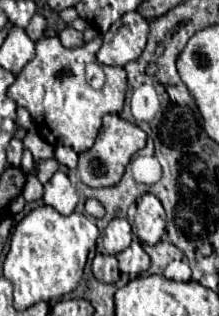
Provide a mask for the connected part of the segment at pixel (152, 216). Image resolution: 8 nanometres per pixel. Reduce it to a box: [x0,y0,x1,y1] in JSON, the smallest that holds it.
[135,194,165,244]

